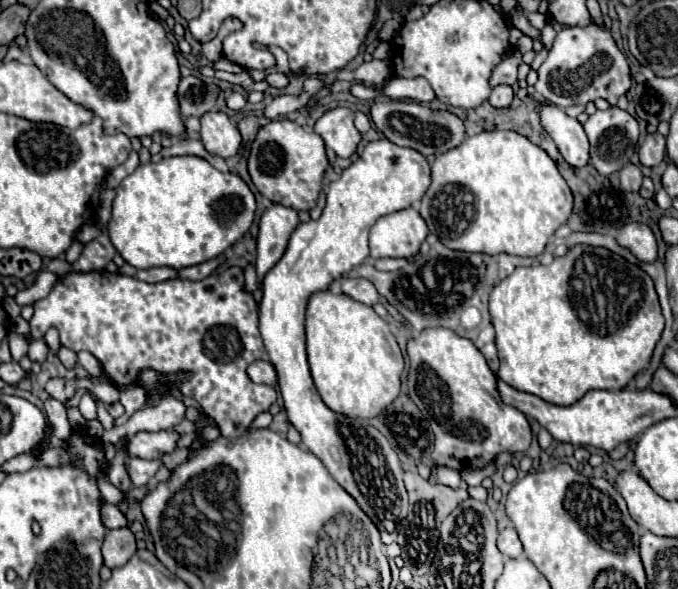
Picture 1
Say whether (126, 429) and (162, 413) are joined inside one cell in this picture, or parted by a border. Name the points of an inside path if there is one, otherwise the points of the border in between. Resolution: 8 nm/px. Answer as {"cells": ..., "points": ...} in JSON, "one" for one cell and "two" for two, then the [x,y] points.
{"cells":"one","points":[[144,418]]}

